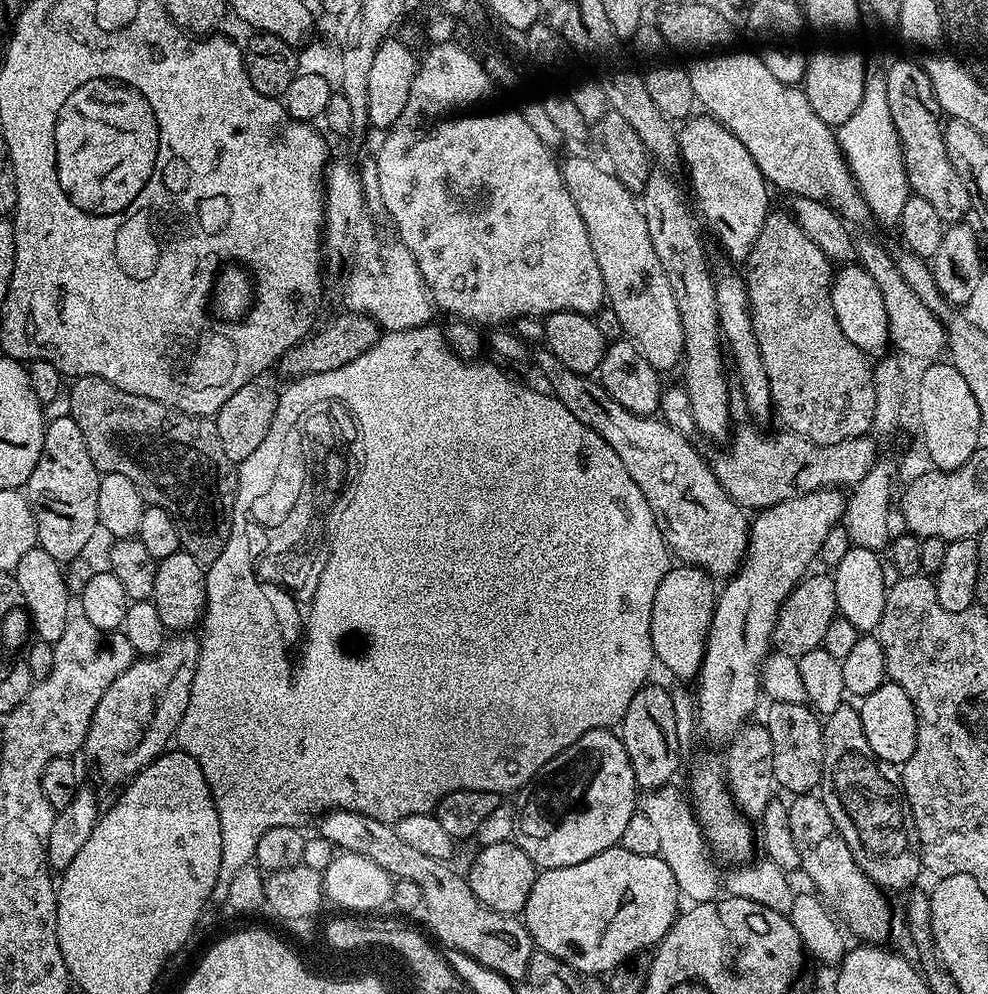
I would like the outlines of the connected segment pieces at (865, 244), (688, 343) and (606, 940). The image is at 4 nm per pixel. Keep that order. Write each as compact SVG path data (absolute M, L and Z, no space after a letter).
M857 239L854 244L854 256L860 267L872 275L874 282L878 282L878 290L882 290L882 302L886 302L891 347L896 347L901 352L901 357L909 356L910 359L922 360L921 362L935 361L946 348L944 325L934 313L926 310L922 298L918 298L918 294L914 294L910 286L906 286L906 278L896 269L893 255L889 255L874 240Z
M664 170L649 171L648 181L644 191L639 193L638 203L646 218L646 230L650 230L654 254L658 254L662 270L666 270L666 282L670 282L670 290L674 290L674 302L678 302L678 314L682 318L682 387L690 398L692 423L697 433L700 431L712 440L727 441L733 427L732 404L728 401L728 380L724 377L726 358L722 353L714 272L708 269L708 256L704 253L700 232L692 221L693 209L690 204L688 209L683 190L668 176L671 175Z
M617 846L586 858L586 862L578 862L578 866L543 869L534 886L530 886L522 919L539 951L554 954L554 958L566 962L575 972L607 974L633 956L655 949L676 921L680 902L679 886L660 855L630 854L630 850Z

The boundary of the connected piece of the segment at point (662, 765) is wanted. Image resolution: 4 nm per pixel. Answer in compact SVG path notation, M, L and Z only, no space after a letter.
M649 682L630 698L624 719L618 725L620 741L626 746L630 758L630 770L634 770L637 789L651 790L671 785L680 768L682 751L678 744L677 727L674 722L672 693L662 685Z

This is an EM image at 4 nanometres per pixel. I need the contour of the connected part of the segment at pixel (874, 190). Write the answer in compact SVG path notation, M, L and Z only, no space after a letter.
M869 71L864 78L862 102L858 110L846 122L835 129L836 141L852 171L856 188L862 194L866 206L872 212L872 220L880 224L899 225L902 206L906 206L910 189L906 178L906 166L902 146L898 142L898 130L894 130L894 118L890 115L890 102L886 102L886 82L883 71Z

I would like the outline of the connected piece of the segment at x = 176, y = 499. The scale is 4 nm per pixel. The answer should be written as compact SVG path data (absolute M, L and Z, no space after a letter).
M82 376L73 379L71 384L72 388L69 387L66 392L70 400L71 416L74 422L78 422L82 438L86 438L86 450L90 450L90 458L96 469L101 474L126 474L126 478L138 486L151 507L166 510L166 514L174 518L181 549L189 552L200 564L213 564L230 538L238 471L237 465L226 458L226 450L222 450L215 419L191 416L145 396L118 390L118 386L97 376Z

